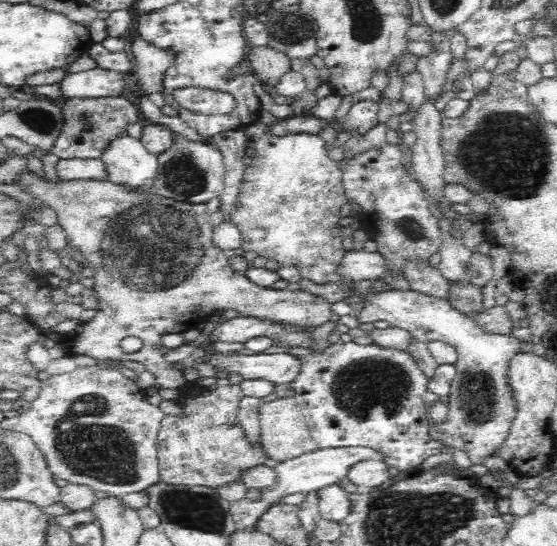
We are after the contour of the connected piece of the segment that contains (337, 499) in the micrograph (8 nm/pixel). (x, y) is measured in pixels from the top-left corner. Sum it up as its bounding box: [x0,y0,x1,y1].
[316,484,351,522]

